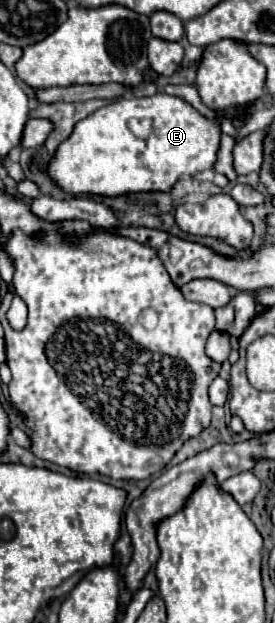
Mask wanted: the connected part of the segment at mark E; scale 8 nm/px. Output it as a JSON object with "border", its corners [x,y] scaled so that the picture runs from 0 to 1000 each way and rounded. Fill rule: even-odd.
{"border":[[[600,148],[513,157],[469,154],[280,196],[265,215],[207,238],[171,276],[251,311],[440,315],[549,305],[615,308],[651,283],[716,279],[782,266],[796,225],[796,196],[731,186],[651,154]],[[476,189],[556,189],[564,205],[549,218],[527,225],[491,222],[462,205]]]}

